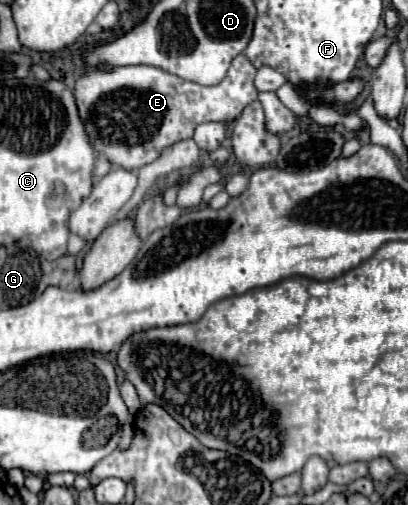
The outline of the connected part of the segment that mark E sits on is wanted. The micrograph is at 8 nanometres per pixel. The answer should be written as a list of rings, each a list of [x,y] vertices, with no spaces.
[[[244,53],[232,59],[226,77],[212,87],[180,79],[158,67],[114,67],[80,75],[74,87],[74,97],[96,153],[106,157],[112,165],[132,171],[158,159],[166,147],[192,139],[194,129],[200,123],[218,121],[230,125],[242,109],[258,97],[254,75],[256,67]]]

